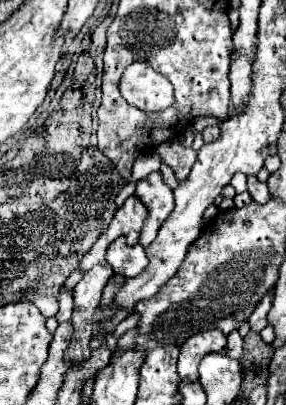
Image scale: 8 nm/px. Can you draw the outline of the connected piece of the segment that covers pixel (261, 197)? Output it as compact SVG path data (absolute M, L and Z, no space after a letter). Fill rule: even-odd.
M248 176L248 192L250 192L252 200L256 200L258 204L264 204L270 198L266 182L260 182L256 176Z

